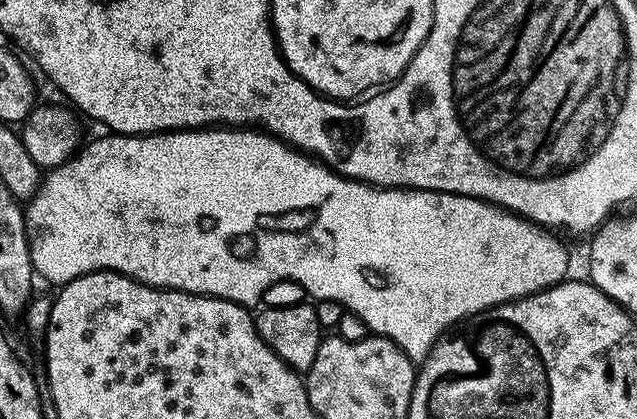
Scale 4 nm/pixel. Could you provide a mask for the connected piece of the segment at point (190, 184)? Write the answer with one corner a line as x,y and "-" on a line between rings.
194,129
163,131
156,135
105,133
102,139
87,147
62,167
52,168
23,211
31,236
29,252
33,258
33,270
40,278
42,275
47,282
56,285
71,283
92,271
118,271
148,287
187,291
191,295
214,295
232,303
254,305
264,297
265,291
286,279
289,283
298,283
307,294
313,295
309,297
314,300
330,299
340,303
346,312
358,315
374,336
390,339
407,353
409,359
424,361
437,340
462,321
500,303
510,303
512,299
522,299
524,295
554,287
568,276
565,274
569,271
569,255
564,245
553,236
556,234
546,233
538,224
530,223
504,207
494,207
492,203
466,195
449,195
445,191
386,189
358,183
330,171
324,163
257,129

